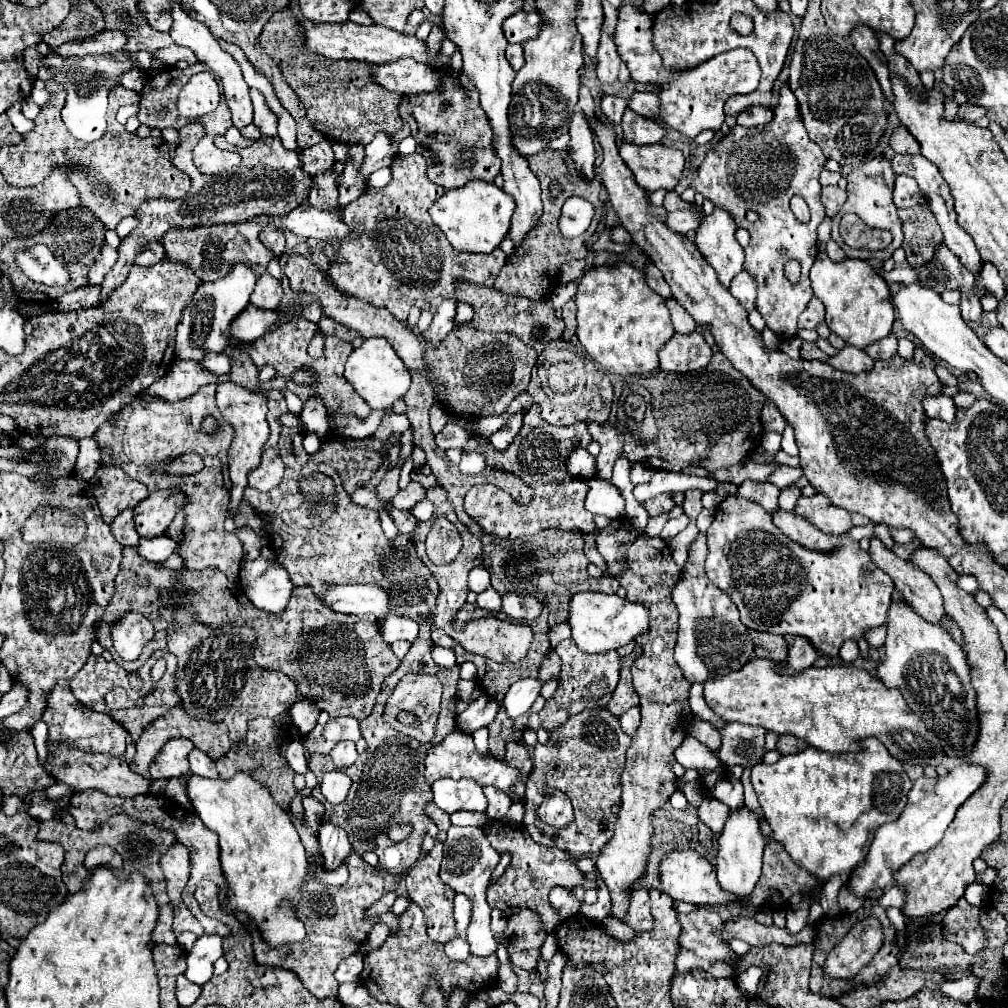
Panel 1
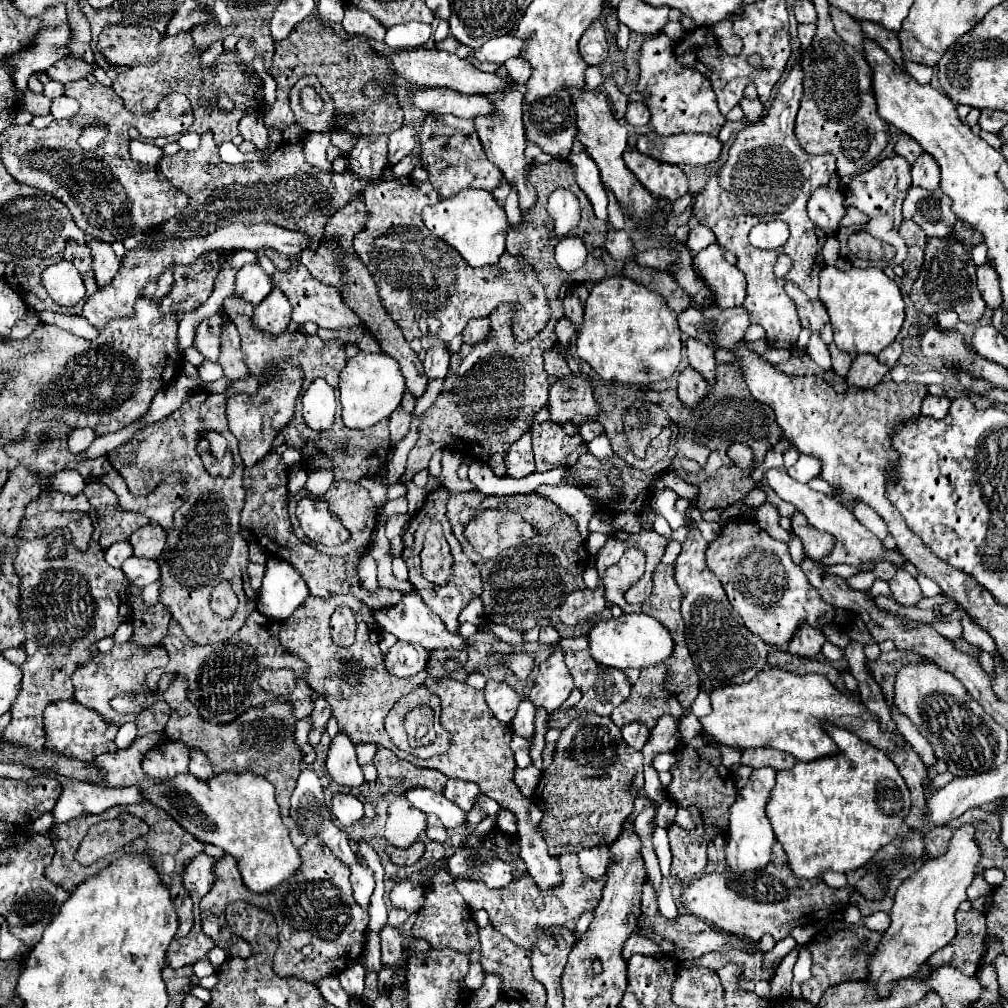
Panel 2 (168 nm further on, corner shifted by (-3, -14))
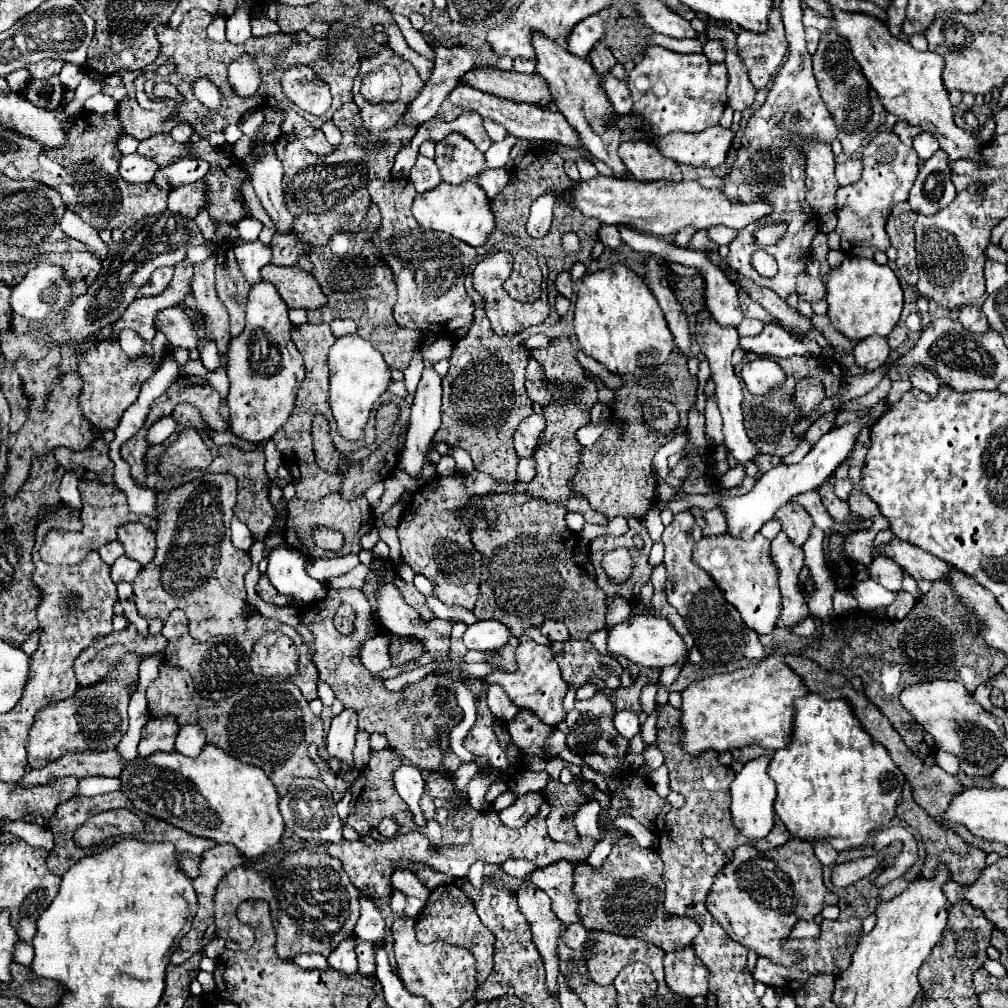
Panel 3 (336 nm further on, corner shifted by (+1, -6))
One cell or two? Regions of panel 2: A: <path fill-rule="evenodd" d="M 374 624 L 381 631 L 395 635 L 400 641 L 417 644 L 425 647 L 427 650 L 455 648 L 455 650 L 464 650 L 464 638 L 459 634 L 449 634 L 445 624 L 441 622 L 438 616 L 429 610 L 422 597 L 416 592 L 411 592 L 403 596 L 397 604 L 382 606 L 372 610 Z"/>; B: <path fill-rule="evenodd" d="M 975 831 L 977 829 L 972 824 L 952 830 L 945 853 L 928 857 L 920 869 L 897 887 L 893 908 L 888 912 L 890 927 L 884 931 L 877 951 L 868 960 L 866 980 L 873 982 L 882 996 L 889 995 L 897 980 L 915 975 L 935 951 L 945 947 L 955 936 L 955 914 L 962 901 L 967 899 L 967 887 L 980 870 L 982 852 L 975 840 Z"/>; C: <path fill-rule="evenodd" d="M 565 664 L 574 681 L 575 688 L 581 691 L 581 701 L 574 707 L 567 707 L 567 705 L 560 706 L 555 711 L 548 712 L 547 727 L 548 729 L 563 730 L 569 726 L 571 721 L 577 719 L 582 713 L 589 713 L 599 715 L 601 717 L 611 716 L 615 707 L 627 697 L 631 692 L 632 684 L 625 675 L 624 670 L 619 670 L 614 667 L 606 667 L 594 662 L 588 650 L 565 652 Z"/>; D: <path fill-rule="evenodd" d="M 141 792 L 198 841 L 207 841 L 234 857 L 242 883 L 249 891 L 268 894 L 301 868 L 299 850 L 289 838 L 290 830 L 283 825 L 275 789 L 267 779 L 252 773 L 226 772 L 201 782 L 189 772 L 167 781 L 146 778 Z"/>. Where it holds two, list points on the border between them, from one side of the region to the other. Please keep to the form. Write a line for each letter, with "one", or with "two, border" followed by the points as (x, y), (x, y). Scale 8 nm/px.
A: one
B: one
C: one
D: one

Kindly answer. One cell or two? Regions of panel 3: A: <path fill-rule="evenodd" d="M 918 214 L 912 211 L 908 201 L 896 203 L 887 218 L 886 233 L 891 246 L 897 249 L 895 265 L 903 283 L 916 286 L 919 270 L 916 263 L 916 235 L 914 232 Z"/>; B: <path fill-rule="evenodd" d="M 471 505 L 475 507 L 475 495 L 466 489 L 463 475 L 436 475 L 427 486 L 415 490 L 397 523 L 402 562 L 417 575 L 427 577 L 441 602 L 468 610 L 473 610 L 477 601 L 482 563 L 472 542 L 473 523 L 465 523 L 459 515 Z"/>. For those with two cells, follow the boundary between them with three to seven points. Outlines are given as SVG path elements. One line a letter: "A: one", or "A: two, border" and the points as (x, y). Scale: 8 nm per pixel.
A: one
B: one

